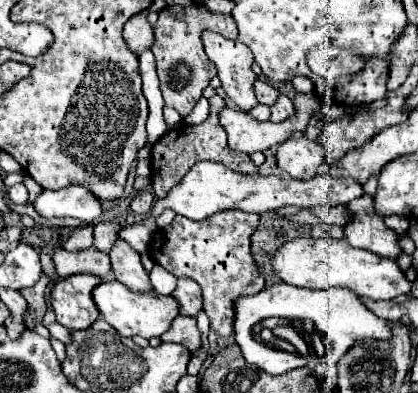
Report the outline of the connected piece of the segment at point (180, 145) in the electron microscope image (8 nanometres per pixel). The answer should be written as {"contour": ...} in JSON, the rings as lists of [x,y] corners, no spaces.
{"contour":[[[212,96],[210,98],[210,116],[206,122],[202,122],[200,126],[178,126],[174,130],[168,130],[154,146],[152,146],[152,192],[156,198],[164,198],[170,188],[174,184],[178,184],[184,174],[200,160],[214,160],[214,162],[220,162],[236,172],[242,172],[242,174],[252,174],[256,172],[258,168],[252,164],[250,156],[242,154],[242,152],[234,152],[228,148],[226,144],[226,132],[222,130],[216,114],[218,114],[218,108],[222,106],[224,98],[220,96]]]}

